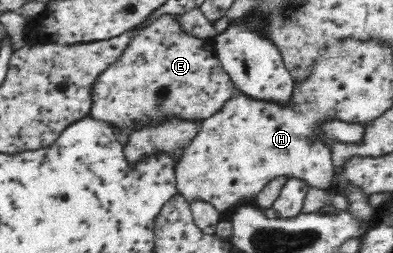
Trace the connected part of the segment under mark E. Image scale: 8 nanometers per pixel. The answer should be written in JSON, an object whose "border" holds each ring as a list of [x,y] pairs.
{"border":[[[161,16],[160,19],[137,32],[131,44],[114,64],[105,69],[90,86],[89,116],[129,128],[137,121],[161,121],[162,117],[177,116],[189,120],[206,119],[233,97],[233,84],[218,64],[212,38],[195,38],[185,34],[178,26],[178,16]]]}

